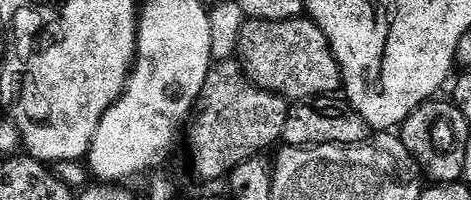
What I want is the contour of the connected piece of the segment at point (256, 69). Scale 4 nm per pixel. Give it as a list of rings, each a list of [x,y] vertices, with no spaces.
[[[253,17],[247,18],[242,32],[238,38],[238,49],[236,52],[237,58],[240,60],[243,71],[250,78],[250,82],[255,83],[261,91],[271,91],[274,95],[281,95],[287,101],[309,101],[319,97],[330,97],[335,94],[334,91],[343,86],[344,80],[342,77],[342,68],[338,62],[338,58],[334,56],[334,51],[330,48],[330,42],[326,39],[324,32],[318,28],[318,24],[309,17],[299,17],[297,19],[256,19]]]

